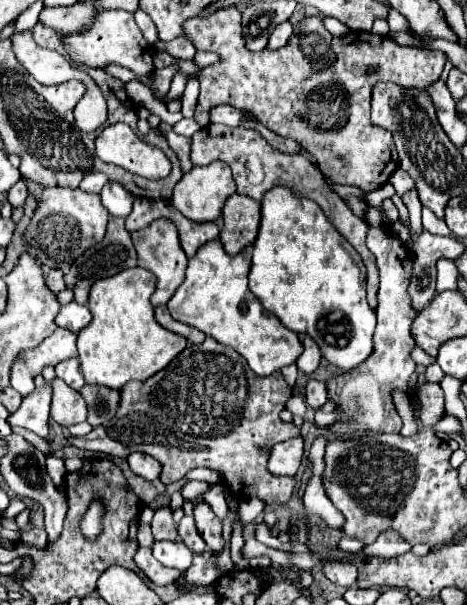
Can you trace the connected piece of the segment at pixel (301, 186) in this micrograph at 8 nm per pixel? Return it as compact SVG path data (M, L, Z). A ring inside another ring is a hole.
M211 123L205 129L197 131L191 137L191 163L193 165L209 165L213 161L225 161L231 169L233 169L233 179L237 183L237 193L241 195L249 195L255 201L263 201L263 195L271 189L271 187L289 187L293 193L307 197L311 201L315 201L323 213L327 215L327 219L335 225L335 229L357 249L357 253L361 255L365 267L367 267L367 301L369 305L375 309L377 307L377 289L379 289L379 273L377 273L377 265L375 265L375 257L373 253L367 249L365 245L365 235L369 231L369 225L365 219L357 217L355 213L351 213L351 207L347 205L347 201L343 201L325 181L325 175L321 173L321 169L317 165L313 165L307 157L303 155L289 155L283 151L273 149L259 131L253 129L229 129L225 125L217 125ZM253 163L261 165L261 179L251 177L249 165Z

